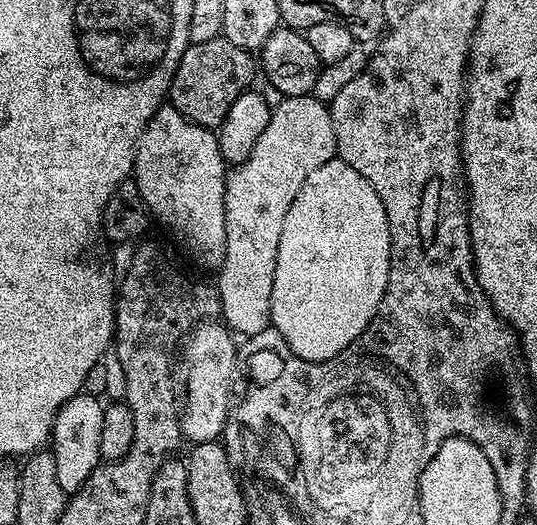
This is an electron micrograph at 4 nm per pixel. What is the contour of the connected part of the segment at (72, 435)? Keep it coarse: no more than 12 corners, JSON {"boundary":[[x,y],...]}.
{"boundary":[[86,390],[57,410],[50,451],[68,494],[101,463],[105,404]]}

